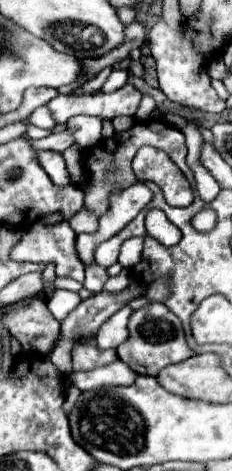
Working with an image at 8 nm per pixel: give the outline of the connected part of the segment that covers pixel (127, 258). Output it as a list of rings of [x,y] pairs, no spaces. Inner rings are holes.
[[[140,237],[128,239],[128,241],[122,245],[118,263],[120,263],[124,269],[130,269],[132,265],[136,265],[136,263],[140,261],[140,255],[142,255],[142,239],[140,239]]]

